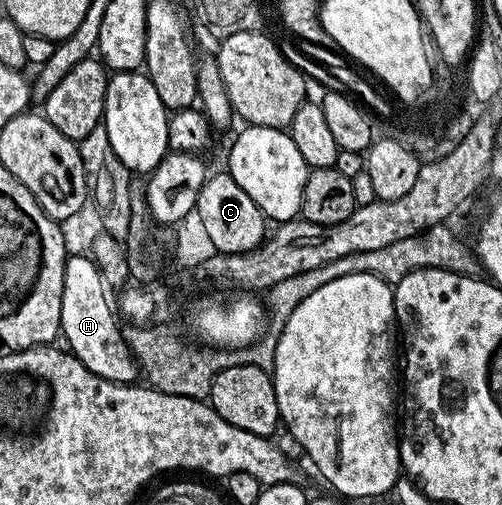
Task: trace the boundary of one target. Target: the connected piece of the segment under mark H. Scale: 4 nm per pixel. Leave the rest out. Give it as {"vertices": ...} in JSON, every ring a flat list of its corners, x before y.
{"vertices":[[68,254,64,293,61,295,61,339,68,343,66,346,70,354,76,355,85,369,97,373,97,377,114,383,134,384,141,375,139,365,135,362,135,353,130,342,124,336,123,339,119,336,120,320,112,300,111,303,107,300,107,294,109,291,103,282,103,275,90,254]]}

